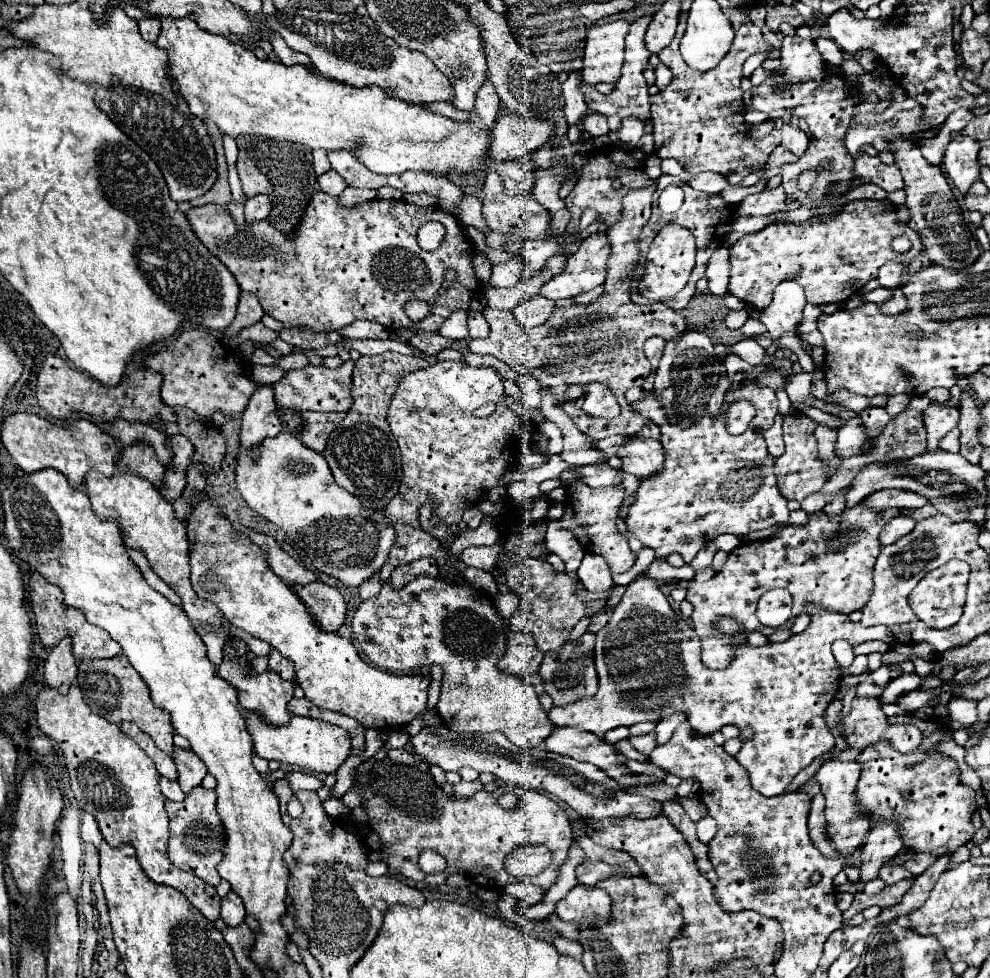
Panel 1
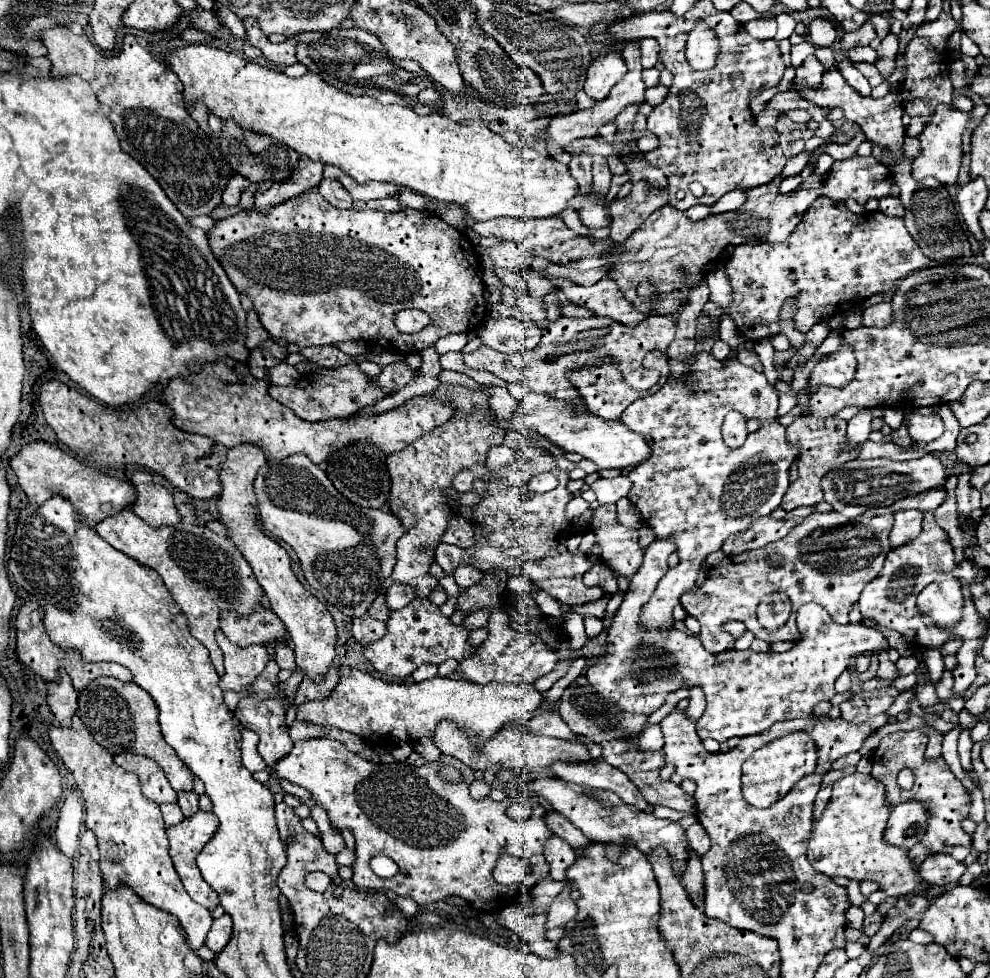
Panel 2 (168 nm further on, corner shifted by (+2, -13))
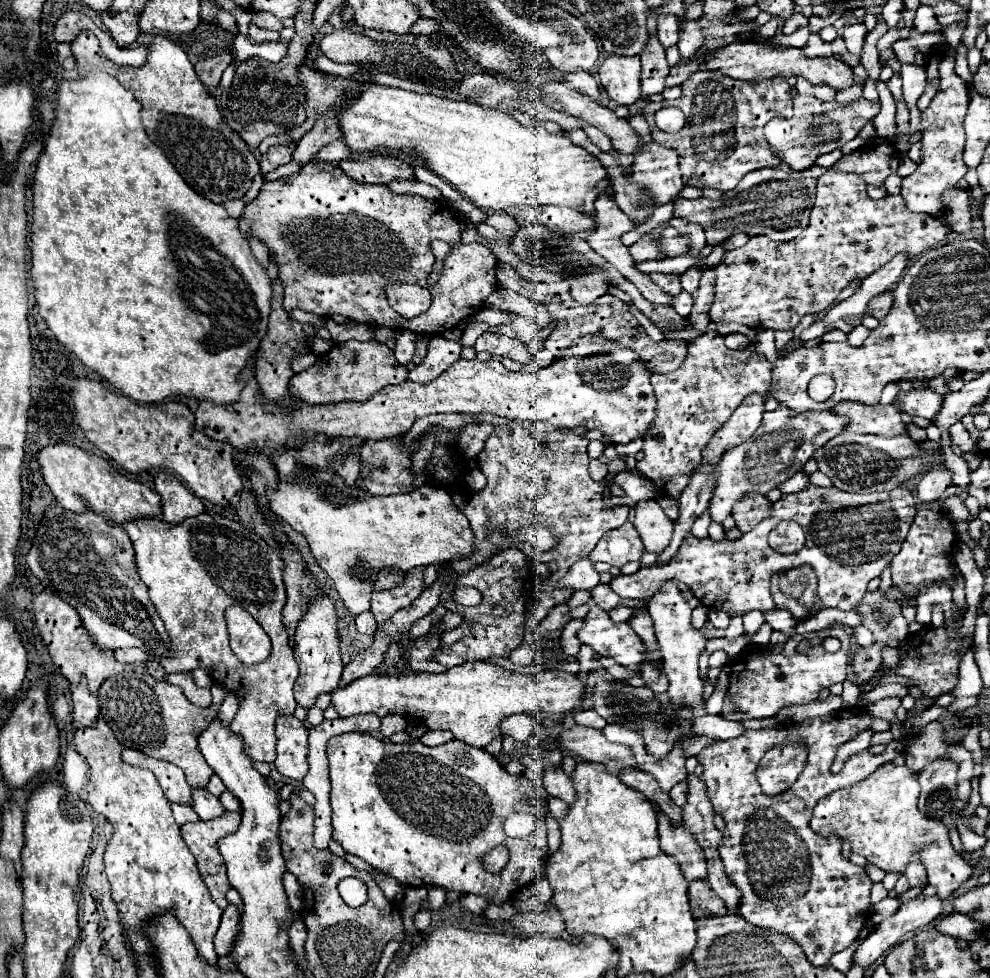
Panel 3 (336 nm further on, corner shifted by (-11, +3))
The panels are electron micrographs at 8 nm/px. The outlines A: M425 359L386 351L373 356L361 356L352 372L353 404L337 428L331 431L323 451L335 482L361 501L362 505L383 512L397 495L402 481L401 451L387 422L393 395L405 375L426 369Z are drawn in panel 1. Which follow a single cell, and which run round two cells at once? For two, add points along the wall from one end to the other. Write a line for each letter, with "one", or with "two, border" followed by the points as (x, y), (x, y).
A: one

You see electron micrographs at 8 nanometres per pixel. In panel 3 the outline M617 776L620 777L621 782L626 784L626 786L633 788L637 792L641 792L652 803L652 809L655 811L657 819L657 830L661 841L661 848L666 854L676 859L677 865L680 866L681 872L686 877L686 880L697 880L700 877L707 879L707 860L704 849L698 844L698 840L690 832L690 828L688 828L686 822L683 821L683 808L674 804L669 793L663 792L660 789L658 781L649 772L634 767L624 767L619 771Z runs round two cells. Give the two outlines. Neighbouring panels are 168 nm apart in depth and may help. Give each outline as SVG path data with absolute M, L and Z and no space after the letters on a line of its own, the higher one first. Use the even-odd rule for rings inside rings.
M624 767L617 776L626 786L644 794L650 803L659 805L660 811L664 812L675 822L683 821L683 808L674 804L669 793L660 789L658 781L649 772L634 767Z
M652 803L657 819L657 830L661 841L661 848L676 859L686 880L707 879L707 860L704 849L684 821L675 822L664 812L659 805Z

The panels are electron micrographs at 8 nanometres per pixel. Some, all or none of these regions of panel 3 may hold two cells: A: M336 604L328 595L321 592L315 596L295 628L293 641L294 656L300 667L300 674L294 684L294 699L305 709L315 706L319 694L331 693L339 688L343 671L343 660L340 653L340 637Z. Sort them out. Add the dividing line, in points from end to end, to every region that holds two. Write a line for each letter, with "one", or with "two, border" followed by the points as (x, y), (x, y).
A: one

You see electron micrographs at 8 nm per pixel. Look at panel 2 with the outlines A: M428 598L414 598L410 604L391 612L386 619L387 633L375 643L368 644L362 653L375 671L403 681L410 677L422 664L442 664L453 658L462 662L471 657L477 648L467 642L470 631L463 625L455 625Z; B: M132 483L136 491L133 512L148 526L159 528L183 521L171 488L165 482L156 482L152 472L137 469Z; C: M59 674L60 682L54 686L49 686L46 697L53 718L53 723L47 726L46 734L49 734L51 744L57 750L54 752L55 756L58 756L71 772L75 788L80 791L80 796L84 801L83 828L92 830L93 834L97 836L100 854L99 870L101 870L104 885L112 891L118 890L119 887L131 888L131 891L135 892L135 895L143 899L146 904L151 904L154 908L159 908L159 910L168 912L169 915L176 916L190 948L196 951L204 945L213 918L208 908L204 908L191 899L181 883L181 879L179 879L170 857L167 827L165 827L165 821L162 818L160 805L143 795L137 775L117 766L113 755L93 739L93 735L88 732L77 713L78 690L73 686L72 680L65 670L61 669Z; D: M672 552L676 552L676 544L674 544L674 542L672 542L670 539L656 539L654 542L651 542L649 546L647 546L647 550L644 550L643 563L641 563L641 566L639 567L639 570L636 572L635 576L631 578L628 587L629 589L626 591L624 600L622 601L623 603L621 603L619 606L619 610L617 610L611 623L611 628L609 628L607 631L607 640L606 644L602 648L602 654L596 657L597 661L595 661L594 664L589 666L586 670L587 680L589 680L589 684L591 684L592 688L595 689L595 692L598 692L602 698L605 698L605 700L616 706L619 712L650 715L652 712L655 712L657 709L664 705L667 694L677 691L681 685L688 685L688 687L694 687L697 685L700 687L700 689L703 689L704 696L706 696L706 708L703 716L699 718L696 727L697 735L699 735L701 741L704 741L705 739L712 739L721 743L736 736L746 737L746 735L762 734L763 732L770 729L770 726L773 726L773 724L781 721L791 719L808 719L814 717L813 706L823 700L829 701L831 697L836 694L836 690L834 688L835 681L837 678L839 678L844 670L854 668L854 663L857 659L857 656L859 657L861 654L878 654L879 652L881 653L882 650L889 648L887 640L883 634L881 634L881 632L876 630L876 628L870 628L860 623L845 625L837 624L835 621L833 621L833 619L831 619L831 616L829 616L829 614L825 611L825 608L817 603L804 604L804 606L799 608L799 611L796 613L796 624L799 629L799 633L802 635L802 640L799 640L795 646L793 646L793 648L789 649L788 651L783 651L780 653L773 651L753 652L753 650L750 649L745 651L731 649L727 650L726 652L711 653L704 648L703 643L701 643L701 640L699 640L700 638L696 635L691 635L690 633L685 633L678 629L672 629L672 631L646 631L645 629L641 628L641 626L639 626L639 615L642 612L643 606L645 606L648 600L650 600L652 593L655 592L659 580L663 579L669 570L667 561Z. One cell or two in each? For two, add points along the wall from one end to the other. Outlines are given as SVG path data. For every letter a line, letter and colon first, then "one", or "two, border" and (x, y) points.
A: one
B: one
C: two, border (76, 711), (72, 715), (71, 723), (68, 727), (60, 727), (52, 723)
D: one

